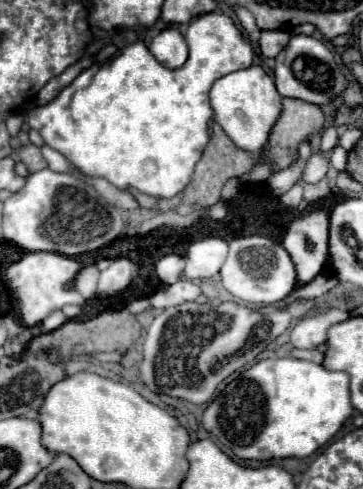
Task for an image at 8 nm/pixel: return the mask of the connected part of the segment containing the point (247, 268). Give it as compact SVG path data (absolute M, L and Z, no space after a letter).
M247 236L229 242L229 256L221 268L221 282L235 298L249 304L267 306L283 300L295 288L297 272L289 252L281 244L265 236Z

